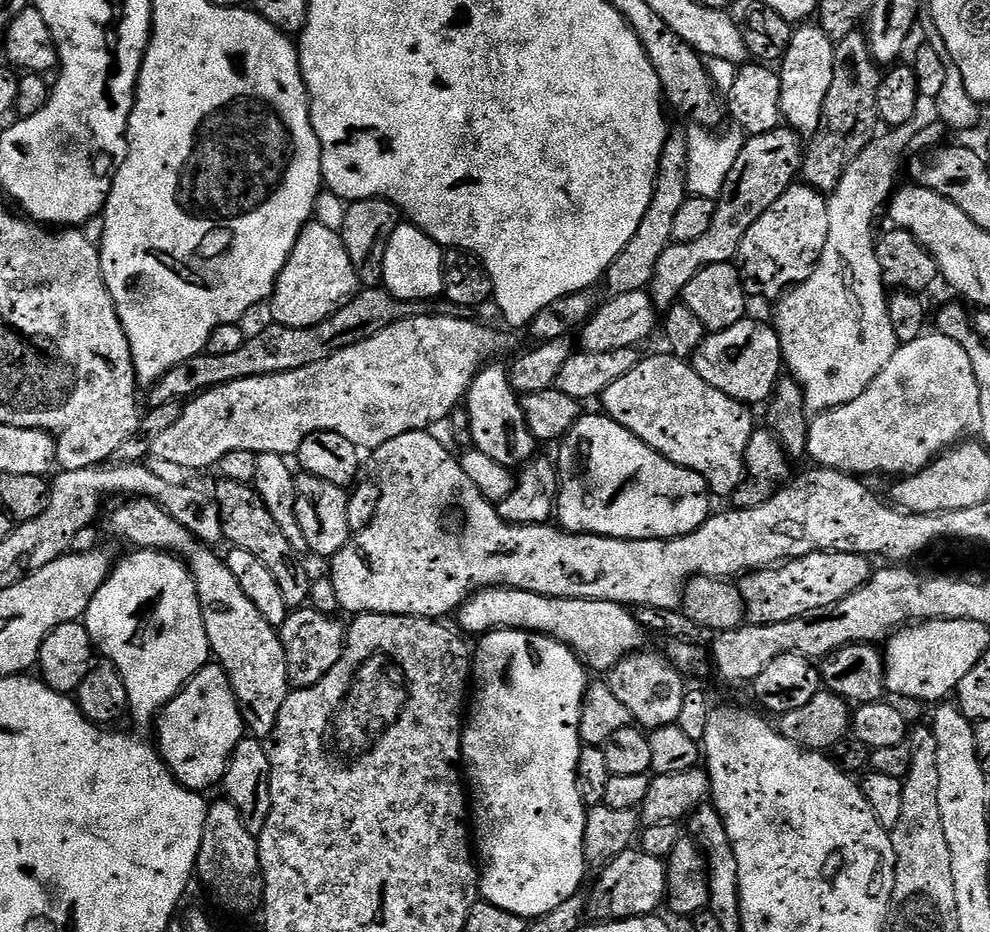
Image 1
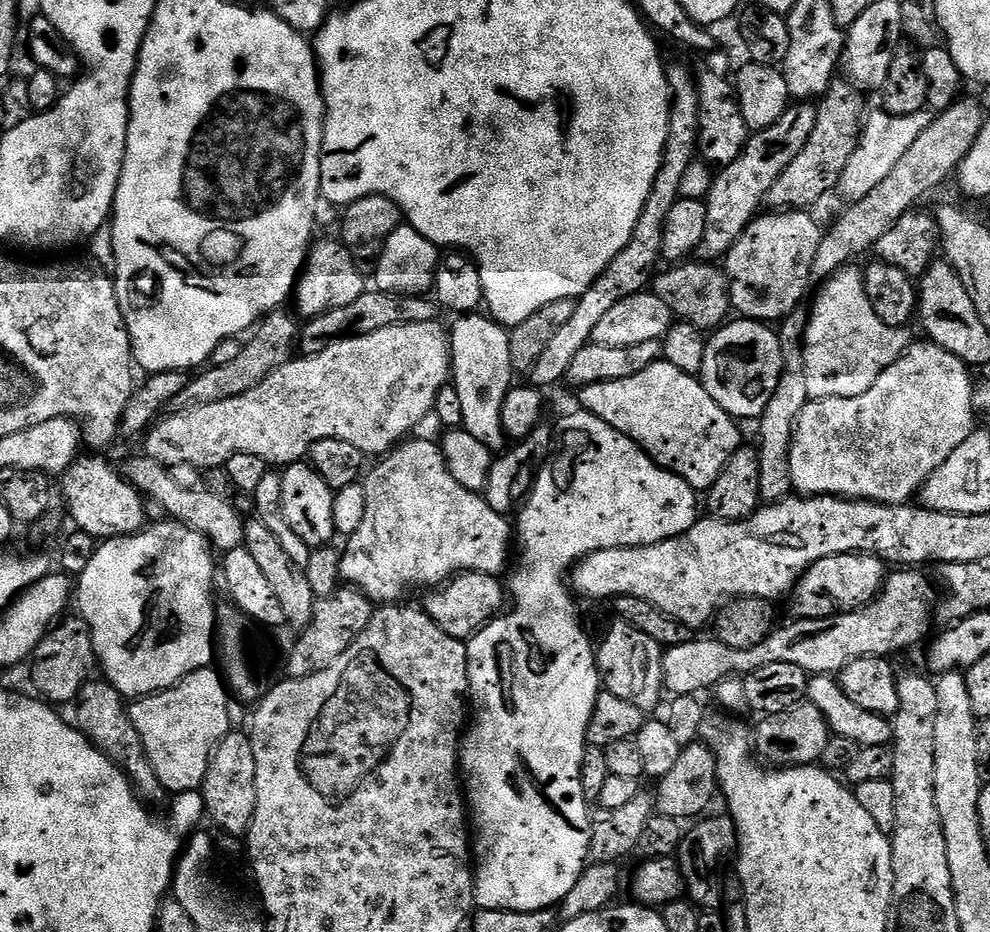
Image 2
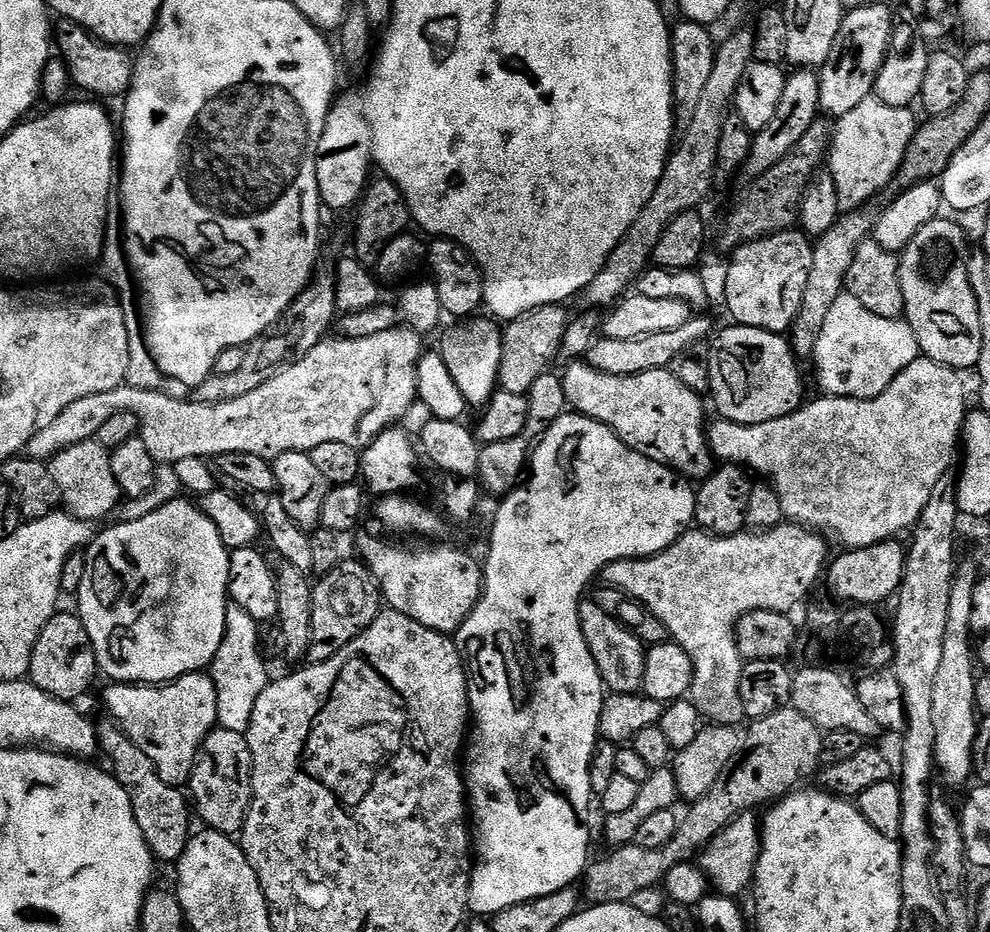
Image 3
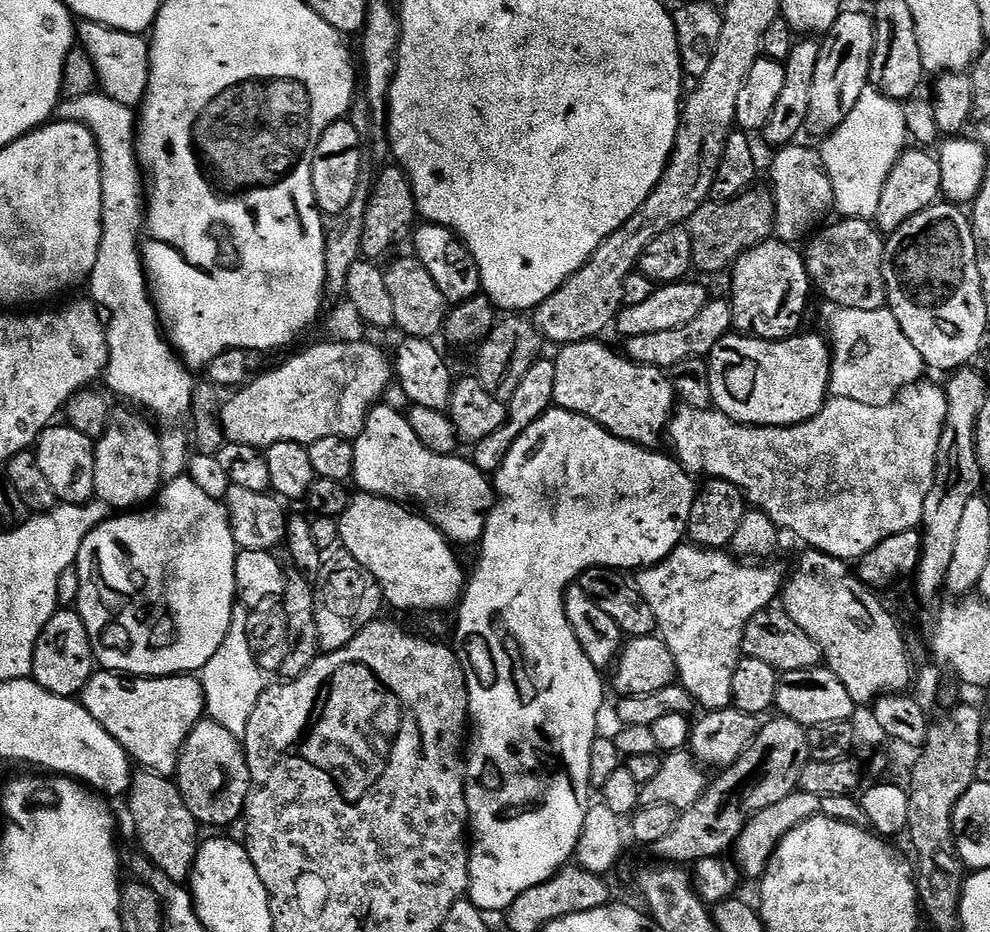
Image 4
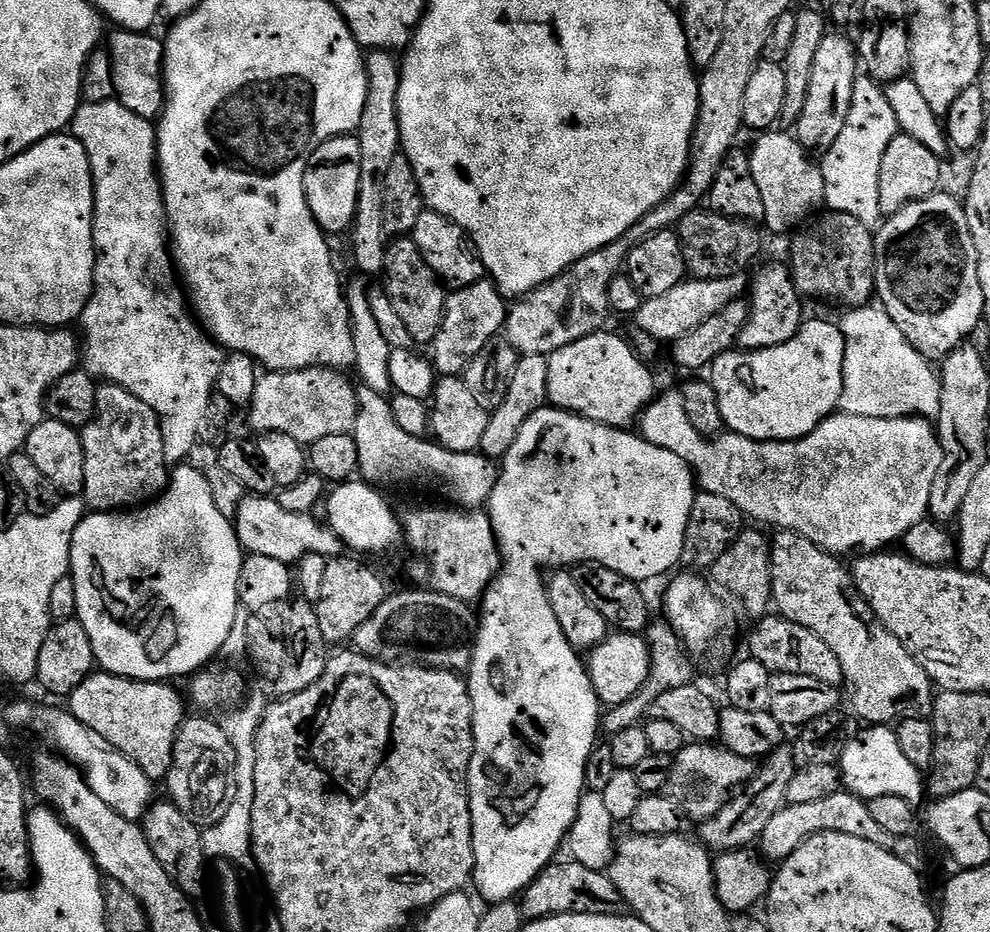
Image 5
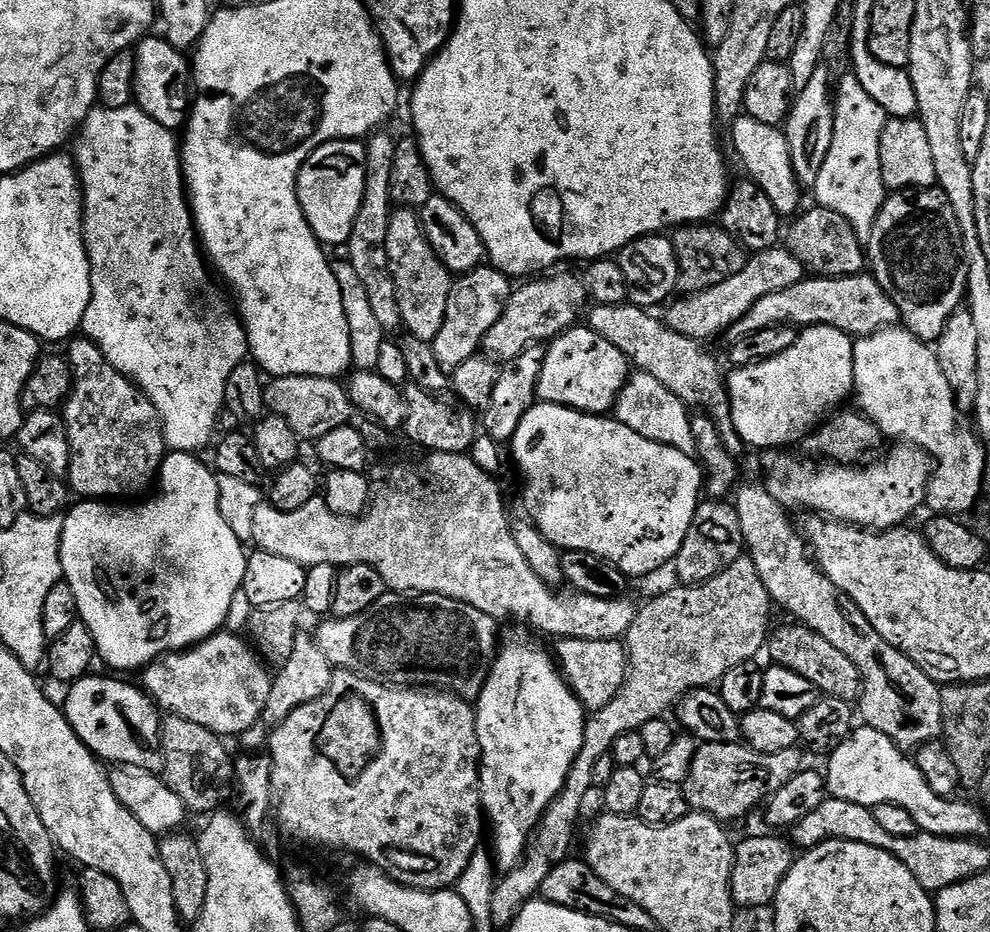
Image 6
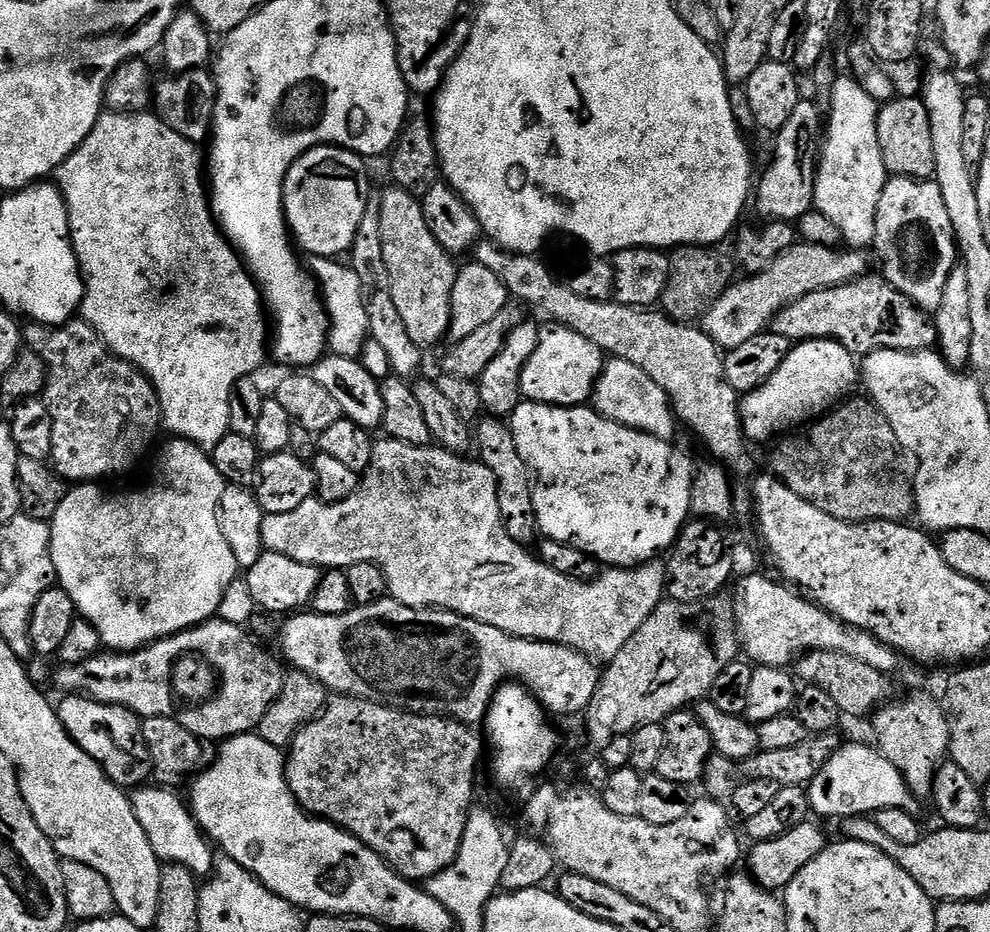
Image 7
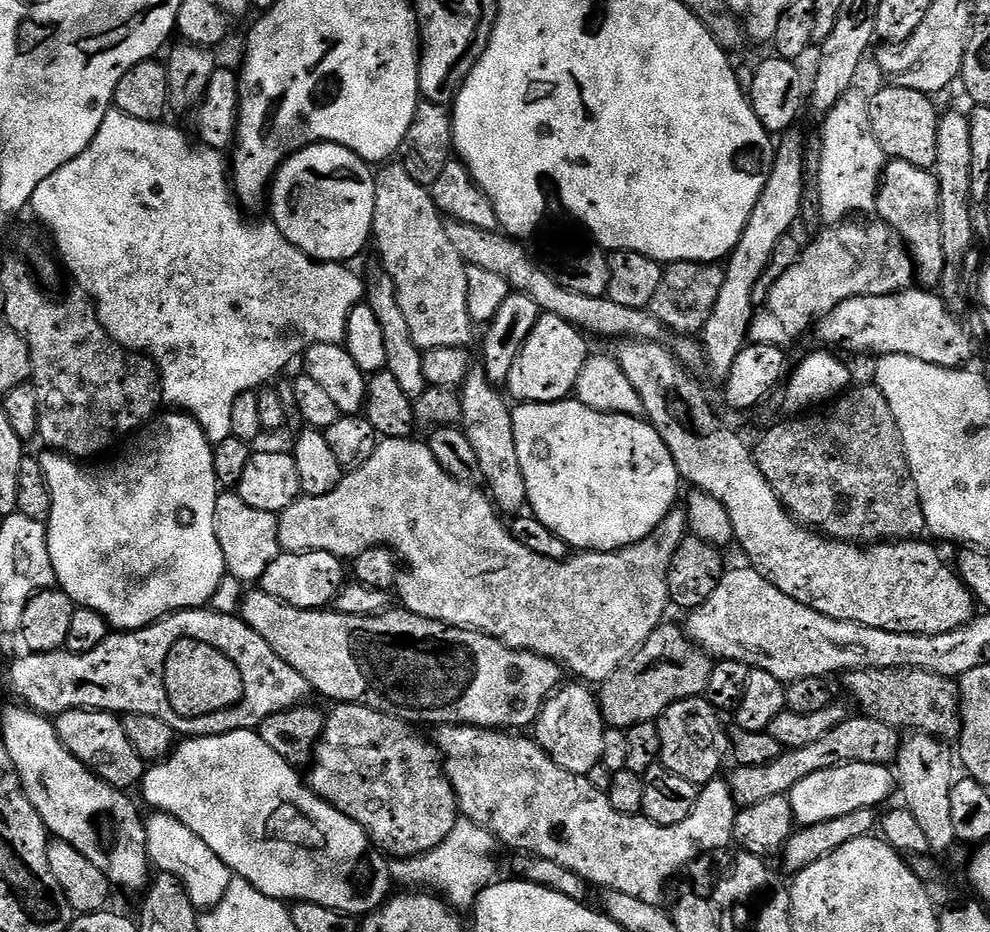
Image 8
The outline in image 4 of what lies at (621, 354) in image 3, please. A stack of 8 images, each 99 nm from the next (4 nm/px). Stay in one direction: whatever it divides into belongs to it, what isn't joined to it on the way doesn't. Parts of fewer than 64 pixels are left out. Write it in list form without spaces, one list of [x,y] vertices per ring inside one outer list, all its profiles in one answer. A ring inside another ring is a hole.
[[[712,298],[702,310],[702,314],[698,314],[698,318],[694,318],[694,322],[686,322],[686,326],[678,326],[674,330],[658,330],[655,334],[629,336],[623,341],[622,352],[635,364],[670,370],[674,366],[678,366],[678,362],[699,360],[711,356],[714,346],[718,346],[718,342],[722,342],[722,338],[732,331],[731,303],[727,299]]]

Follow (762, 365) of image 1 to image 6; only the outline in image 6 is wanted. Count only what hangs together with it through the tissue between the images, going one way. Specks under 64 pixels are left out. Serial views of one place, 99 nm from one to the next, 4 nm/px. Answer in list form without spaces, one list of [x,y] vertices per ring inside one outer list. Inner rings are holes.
[[[819,324],[803,329],[790,350],[782,350],[782,354],[774,354],[774,358],[747,364],[744,368],[733,367],[731,371],[726,376],[728,401],[732,411],[731,431],[736,432],[747,447],[749,444],[752,448],[760,448],[759,450],[784,450],[789,447],[787,444],[792,444],[795,440],[803,441],[825,417],[841,407],[839,404],[847,396],[849,399],[853,395],[856,386],[854,340],[842,330],[834,330],[834,326]]]

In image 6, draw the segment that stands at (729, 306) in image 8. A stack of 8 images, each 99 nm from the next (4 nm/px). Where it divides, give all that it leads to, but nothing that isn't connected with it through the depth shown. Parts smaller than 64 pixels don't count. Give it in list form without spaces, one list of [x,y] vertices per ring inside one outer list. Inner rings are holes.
[[[821,66],[814,70],[814,78],[806,82],[806,90],[802,90],[792,101],[792,108],[783,125],[783,131],[788,138],[790,161],[797,182],[805,189],[815,189],[818,174],[822,174],[822,162],[826,162],[826,154],[830,154],[830,142],[834,142],[834,84],[827,68]]]

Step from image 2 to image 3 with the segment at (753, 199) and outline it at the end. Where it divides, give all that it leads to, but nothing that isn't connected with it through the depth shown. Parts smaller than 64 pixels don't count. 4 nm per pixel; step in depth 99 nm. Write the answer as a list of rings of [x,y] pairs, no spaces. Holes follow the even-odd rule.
[[[801,68],[789,71],[787,78],[786,90],[782,90],[782,99],[773,120],[766,126],[762,126],[762,130],[752,137],[752,149],[742,169],[743,175],[748,175],[748,178],[766,174],[770,166],[778,166],[778,162],[782,162],[782,158],[788,156],[793,146],[802,142],[802,134],[806,134],[806,130],[810,130],[810,126],[818,118],[820,112],[819,75],[811,68]]]

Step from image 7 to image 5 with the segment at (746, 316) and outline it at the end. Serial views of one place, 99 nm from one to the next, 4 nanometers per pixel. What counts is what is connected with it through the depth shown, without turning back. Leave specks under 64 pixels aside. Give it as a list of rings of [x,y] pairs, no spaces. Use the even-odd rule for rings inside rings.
[[[744,274],[713,280],[686,278],[678,286],[674,286],[674,290],[666,290],[666,294],[647,297],[636,312],[635,327],[639,331],[650,334],[657,342],[664,342],[664,340],[674,342],[682,338],[682,334],[690,334],[694,326],[702,326],[706,318],[714,318],[714,314],[726,310],[730,302],[741,299],[749,284],[749,277]]]

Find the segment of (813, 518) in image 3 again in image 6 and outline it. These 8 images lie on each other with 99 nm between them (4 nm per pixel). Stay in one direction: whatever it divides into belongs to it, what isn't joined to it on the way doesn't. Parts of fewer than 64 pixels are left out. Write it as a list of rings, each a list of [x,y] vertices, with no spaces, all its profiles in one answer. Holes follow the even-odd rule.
[[[639,370],[633,371],[628,377],[620,395],[616,398],[614,418],[622,422],[622,426],[630,426],[634,434],[642,434],[642,438],[650,438],[659,444],[688,452],[692,442],[692,425],[690,409],[658,382],[658,378],[650,378],[650,374]],[[900,442],[892,447],[896,448],[890,449],[881,460],[873,459],[863,466],[835,462],[803,464],[798,457],[787,456],[787,451],[768,450],[763,453],[762,483],[785,510],[797,508],[803,514],[819,514],[865,530],[898,528],[911,521],[908,519],[925,503],[934,461],[915,444]]]

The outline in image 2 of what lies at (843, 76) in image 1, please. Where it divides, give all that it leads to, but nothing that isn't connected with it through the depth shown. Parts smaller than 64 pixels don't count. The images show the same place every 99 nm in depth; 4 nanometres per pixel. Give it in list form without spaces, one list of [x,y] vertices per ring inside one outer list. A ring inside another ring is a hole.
[[[833,83],[824,93],[816,109],[814,130],[810,130],[810,138],[806,138],[806,146],[802,146],[798,158],[778,174],[778,182],[770,186],[767,207],[772,210],[808,210],[816,204],[828,191],[835,189],[840,183],[842,170],[850,160],[850,154],[856,149],[856,141],[860,138],[862,117],[865,115],[864,100],[861,93],[852,83]]]

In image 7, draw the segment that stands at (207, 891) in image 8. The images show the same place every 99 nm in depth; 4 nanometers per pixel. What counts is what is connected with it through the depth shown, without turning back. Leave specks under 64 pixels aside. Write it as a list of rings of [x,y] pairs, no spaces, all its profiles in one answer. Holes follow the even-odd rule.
[[[140,786],[131,793],[134,814],[138,814],[138,822],[142,822],[142,830],[146,830],[146,838],[150,838],[150,846],[154,846],[154,854],[161,862],[186,866],[198,878],[204,878],[214,868],[214,848],[207,836],[203,835],[200,825],[196,823],[192,809],[175,796],[175,791],[164,786]]]

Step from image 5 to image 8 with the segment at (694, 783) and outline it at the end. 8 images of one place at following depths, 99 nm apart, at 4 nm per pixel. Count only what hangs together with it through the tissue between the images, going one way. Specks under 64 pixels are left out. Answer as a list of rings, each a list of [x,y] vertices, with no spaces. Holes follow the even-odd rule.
[[[863,714],[855,715],[849,715],[834,730],[830,730],[830,734],[822,734],[818,742],[810,742],[810,746],[781,751],[780,756],[766,766],[733,767],[733,772],[727,773],[726,779],[736,805],[745,808],[765,798],[783,796],[798,786],[802,778],[818,774],[818,770],[830,770],[843,764],[891,765],[900,749],[901,733],[886,722],[878,722]]]

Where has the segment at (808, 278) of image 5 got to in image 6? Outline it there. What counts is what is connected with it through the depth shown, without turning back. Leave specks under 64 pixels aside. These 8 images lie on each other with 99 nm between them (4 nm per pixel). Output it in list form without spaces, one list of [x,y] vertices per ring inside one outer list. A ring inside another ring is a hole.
[[[820,205],[812,206],[812,209],[804,212],[797,215],[791,221],[792,226],[785,231],[784,246],[788,252],[794,254],[800,264],[813,275],[861,275],[866,266],[866,250],[846,218]]]

